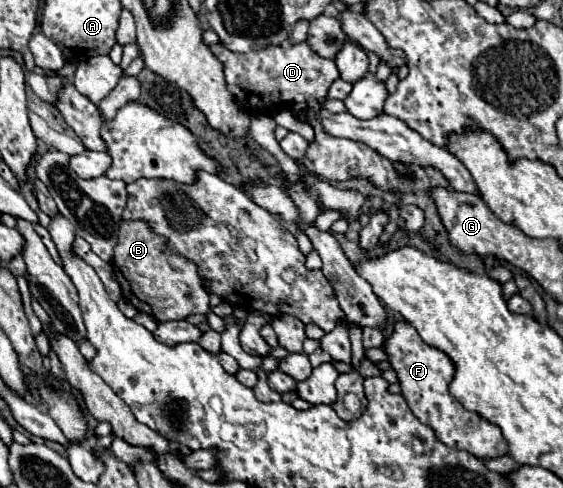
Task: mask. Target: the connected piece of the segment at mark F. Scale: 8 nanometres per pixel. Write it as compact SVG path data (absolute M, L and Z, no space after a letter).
M406 320L394 324L392 334L382 344L386 360L398 376L402 396L406 398L412 414L426 426L436 432L436 438L450 448L466 450L476 458L496 458L508 452L508 446L502 438L502 432L492 422L486 422L480 414L466 410L458 400L448 394L448 384L454 378L452 360L434 346L422 342L414 326Z

